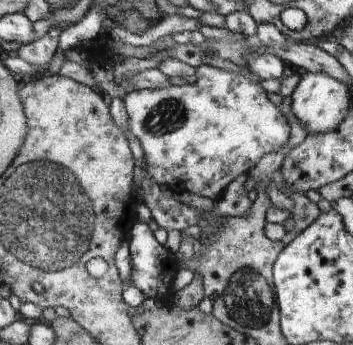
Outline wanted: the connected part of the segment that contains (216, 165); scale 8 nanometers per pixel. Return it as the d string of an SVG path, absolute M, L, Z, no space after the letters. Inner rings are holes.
M203 64L197 69L195 75L198 79L194 84L169 85L169 87L163 87L162 89L128 90L123 101L128 115L128 129L133 136L140 141L140 145L144 151L147 171L152 179L157 181L159 185L168 186L171 190L192 192L216 199L225 192L225 189L227 189L237 177L241 177L241 175L247 176L247 173L249 173L267 153L282 150L287 141L289 141L289 137L291 137L291 125L289 125L289 121L287 121L287 117L284 115L284 108L275 107L275 105L271 103L271 99L267 97L269 91L266 91L266 89L263 89L260 85L262 78L259 77L257 73L253 73L249 67L240 67L231 70Z

